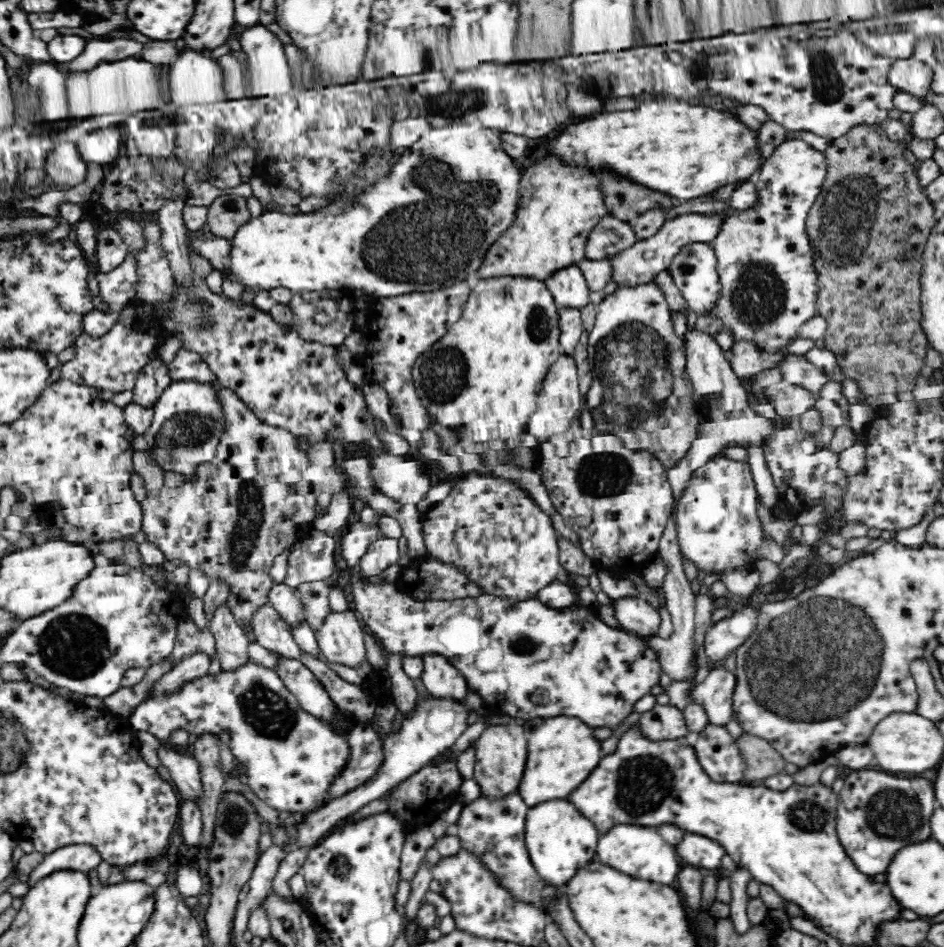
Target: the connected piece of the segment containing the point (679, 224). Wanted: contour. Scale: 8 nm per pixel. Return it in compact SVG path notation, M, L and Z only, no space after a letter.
M693 212L678 214L676 218L672 218L670 221L666 220L654 236L638 240L631 248L611 259L615 271L613 280L619 283L619 287L652 283L658 273L667 270L672 258L680 252L682 246L691 242L710 244L711 241L714 241L725 219L725 214L722 216L722 213Z

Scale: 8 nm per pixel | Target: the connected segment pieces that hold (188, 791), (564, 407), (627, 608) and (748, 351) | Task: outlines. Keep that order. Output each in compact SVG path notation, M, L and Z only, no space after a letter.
M174 748L160 750L161 764L168 770L174 781L174 787L181 799L202 800L201 770L197 759L188 753L178 752Z
M562 353L556 362L550 365L548 374L542 382L537 396L537 410L531 414L527 424L527 431L543 443L548 436L554 433L564 433L569 429L571 420L577 412L585 407L579 392L579 377L577 374L576 359L572 355Z
M638 595L622 596L611 599L609 606L614 610L614 618L619 624L619 628L629 633L636 633L642 637L656 634L661 623L658 611L644 597Z
M741 340L734 342L727 354L734 373L741 378L743 385L745 377L778 368L788 358L788 353L768 354L758 350L754 342L749 344L749 342Z

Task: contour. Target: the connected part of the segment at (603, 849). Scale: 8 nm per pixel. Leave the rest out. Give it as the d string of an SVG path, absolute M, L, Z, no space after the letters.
M617 824L604 836L598 839L596 860L602 865L610 866L626 872L628 876L634 876L638 880L650 880L650 882L662 882L672 884L678 878L680 872L680 859L677 857L675 848L672 848L660 834L657 827L647 827L633 824Z

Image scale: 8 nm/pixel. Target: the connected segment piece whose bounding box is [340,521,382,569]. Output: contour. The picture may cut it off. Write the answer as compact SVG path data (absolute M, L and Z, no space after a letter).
M359 521L352 523L346 534L340 538L340 552L345 555L347 566L356 569L368 545L380 536L382 534L376 523L372 526Z

